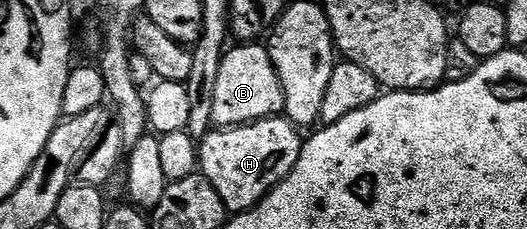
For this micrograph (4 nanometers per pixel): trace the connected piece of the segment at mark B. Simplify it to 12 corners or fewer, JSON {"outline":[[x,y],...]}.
{"outline":[[266,45],[224,53],[216,127],[283,114],[285,92]]}

